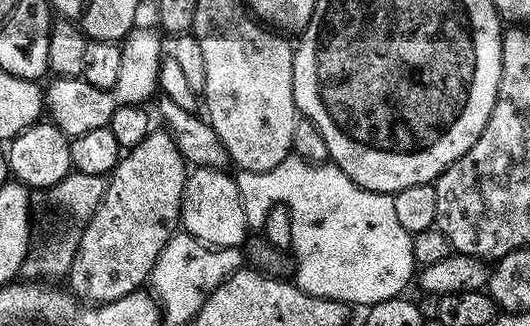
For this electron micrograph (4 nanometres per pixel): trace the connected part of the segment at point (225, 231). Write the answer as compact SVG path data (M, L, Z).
M195 168L187 175L185 192L183 193L183 213L181 215L182 229L192 234L206 246L229 249L242 247L249 237L249 227L245 216L245 204L241 204L241 192L234 177L223 170L205 170Z

